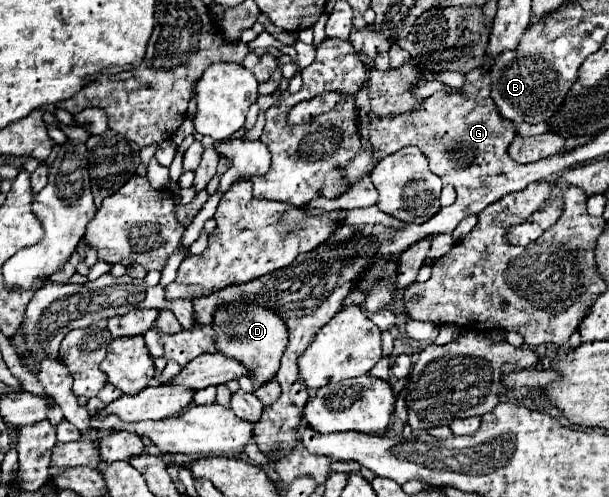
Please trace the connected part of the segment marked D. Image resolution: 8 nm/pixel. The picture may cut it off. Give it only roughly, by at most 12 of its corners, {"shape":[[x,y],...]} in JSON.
{"shape":[[249,304],[217,306],[215,344],[251,370],[275,378],[287,344],[281,316]]}

